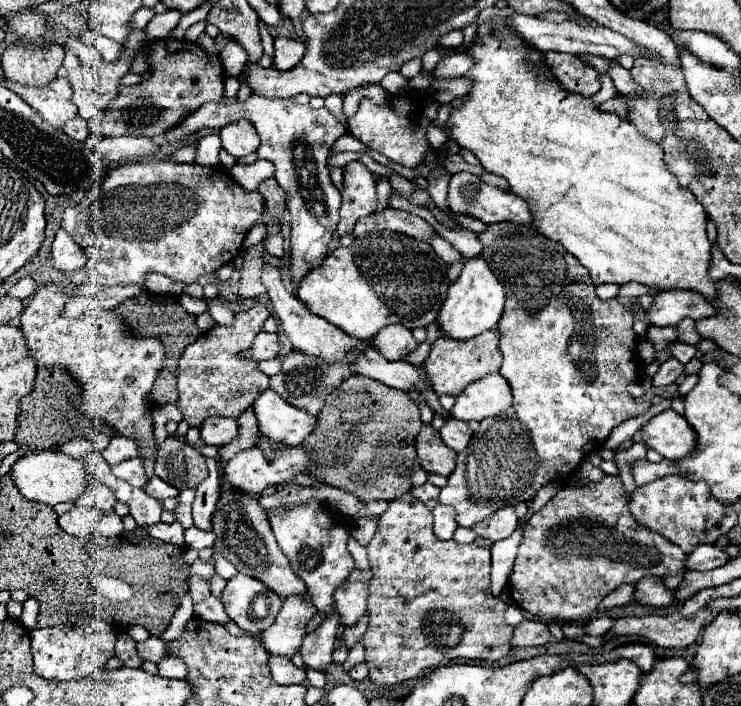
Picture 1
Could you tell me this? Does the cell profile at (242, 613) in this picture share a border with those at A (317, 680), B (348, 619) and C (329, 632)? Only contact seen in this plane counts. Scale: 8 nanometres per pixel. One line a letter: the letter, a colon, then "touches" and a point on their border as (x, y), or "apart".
A: apart
B: apart
C: apart

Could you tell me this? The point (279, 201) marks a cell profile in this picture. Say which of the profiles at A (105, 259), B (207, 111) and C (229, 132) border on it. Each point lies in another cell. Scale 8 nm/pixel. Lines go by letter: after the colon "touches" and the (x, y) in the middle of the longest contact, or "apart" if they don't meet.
A: touches (263, 202)
B: touches (284, 193)
C: apart

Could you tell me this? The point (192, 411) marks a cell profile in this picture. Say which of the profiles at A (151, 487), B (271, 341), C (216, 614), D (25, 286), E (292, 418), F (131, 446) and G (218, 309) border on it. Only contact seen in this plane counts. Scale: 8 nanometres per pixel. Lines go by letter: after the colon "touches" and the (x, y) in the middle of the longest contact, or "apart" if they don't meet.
A: apart
B: touches (248, 348)
C: apart
D: apart
E: touches (256, 395)
F: apart
G: touches (227, 325)

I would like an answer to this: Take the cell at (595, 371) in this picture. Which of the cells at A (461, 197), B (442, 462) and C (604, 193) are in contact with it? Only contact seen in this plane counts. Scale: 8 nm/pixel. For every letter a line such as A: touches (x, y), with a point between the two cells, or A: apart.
A: touches (510, 221)
B: touches (455, 466)
C: touches (556, 242)

